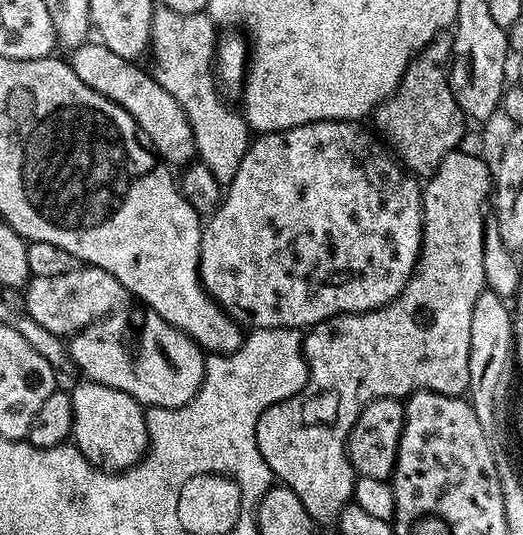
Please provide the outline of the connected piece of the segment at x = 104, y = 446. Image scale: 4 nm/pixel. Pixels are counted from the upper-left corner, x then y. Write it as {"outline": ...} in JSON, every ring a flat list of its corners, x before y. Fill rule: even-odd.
{"outline":[[80,381,76,388,71,388,72,426,71,442,90,461,92,467,101,467,109,473,119,473,128,467,140,462,148,453,150,442,150,424,145,408,130,393,122,393,122,389,110,389,101,383,91,381]]}

